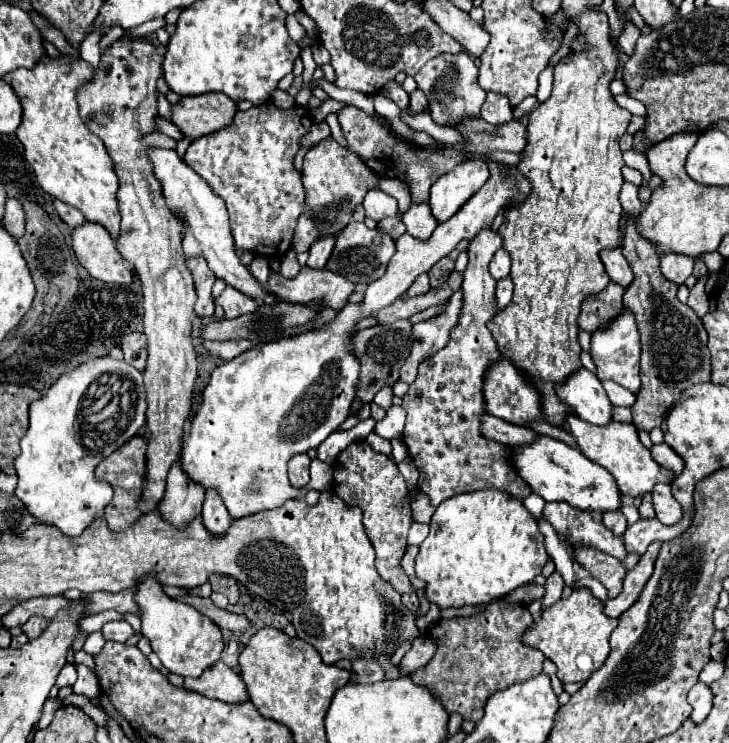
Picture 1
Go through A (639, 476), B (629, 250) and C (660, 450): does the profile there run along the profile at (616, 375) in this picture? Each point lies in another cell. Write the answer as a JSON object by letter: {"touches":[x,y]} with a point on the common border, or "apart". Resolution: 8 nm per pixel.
{"A":"apart","B":{"touches":[639,343]},"C":"apart"}

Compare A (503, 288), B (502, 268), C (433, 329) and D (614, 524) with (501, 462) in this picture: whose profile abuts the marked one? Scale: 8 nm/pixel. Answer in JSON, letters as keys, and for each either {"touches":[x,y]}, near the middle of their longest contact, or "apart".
{"A":{"touches":[493,297]},"B":{"touches":[489,264]},"C":{"touches":[446,341]},"D":"apart"}

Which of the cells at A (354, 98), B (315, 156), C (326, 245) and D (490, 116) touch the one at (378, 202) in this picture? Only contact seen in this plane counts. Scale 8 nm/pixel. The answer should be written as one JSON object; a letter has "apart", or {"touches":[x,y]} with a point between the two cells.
{"A":"apart","B":{"touches":[367,192]},"C":"apart","D":"apart"}

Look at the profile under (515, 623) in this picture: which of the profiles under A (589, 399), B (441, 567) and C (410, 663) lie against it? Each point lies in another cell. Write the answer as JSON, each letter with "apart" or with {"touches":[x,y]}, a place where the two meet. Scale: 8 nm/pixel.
{"A":"apart","B":{"touches":[494,601]},"C":{"touches":[432,655]}}

